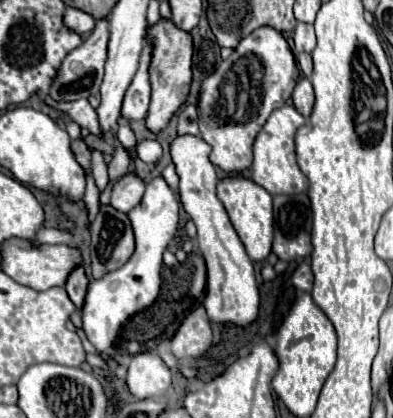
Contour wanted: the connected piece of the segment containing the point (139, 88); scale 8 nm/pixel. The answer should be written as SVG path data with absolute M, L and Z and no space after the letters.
M145 43L145 49L141 53L141 61L139 61L139 71L135 73L125 99L123 99L123 109L121 115L127 117L129 121L133 119L143 119L147 115L147 107L149 107L149 97L151 97L151 85L149 85L149 57L151 57L153 47L149 43Z

